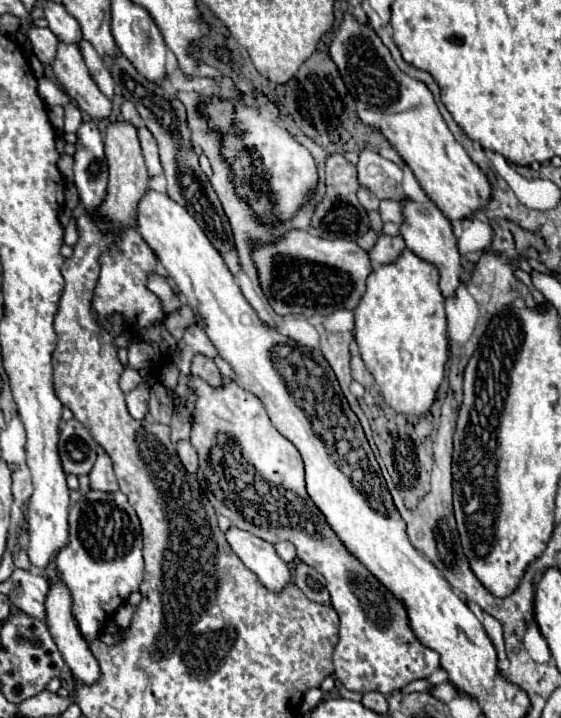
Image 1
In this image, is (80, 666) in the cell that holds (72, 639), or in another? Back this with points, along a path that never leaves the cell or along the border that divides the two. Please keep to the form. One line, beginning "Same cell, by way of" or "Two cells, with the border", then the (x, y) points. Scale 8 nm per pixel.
Same cell, by way of (78, 652)

